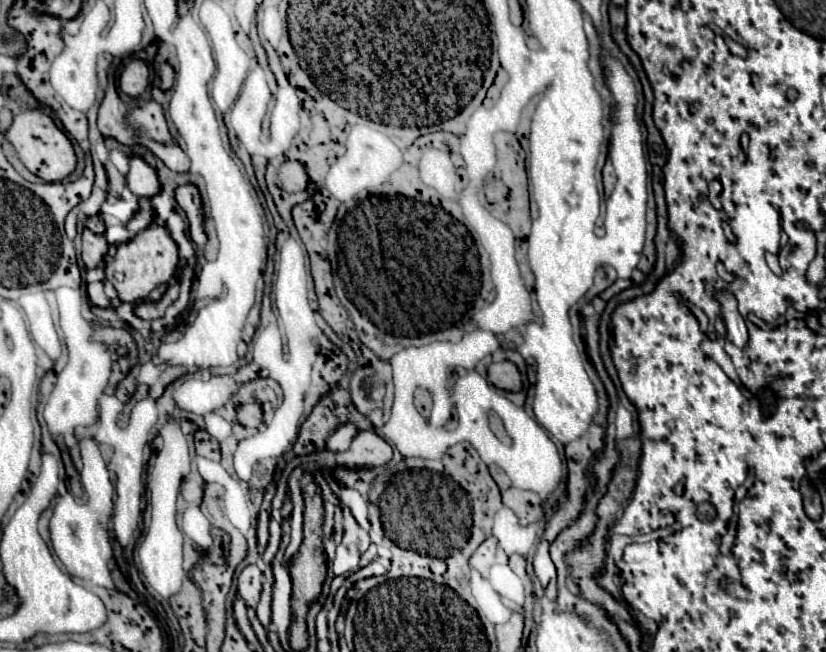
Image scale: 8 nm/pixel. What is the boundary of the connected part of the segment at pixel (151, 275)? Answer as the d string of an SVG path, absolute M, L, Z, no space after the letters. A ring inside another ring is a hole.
M149 226L147 230L139 232L133 240L117 246L117 254L107 264L107 280L117 288L119 298L123 302L135 302L139 298L147 298L149 292L163 282L169 282L177 270L177 244L169 236L165 226ZM115 274L123 274L123 280L117 280Z

